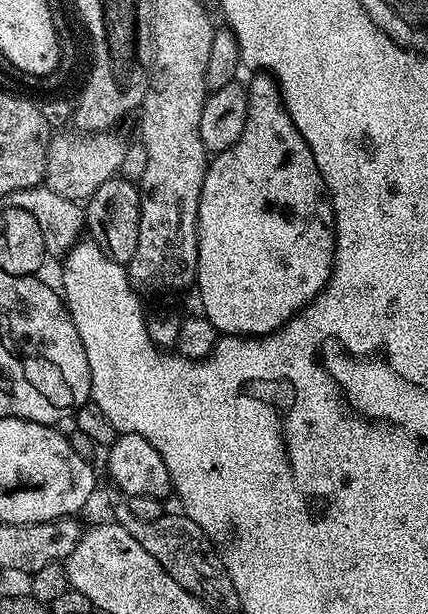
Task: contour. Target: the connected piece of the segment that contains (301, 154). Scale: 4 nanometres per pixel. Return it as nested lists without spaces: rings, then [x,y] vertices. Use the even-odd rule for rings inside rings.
[[[258,73],[255,79],[248,83],[248,117],[244,125],[244,133],[240,141],[228,151],[219,151],[209,160],[204,177],[204,185],[200,193],[198,206],[198,277],[196,291],[202,302],[201,314],[223,336],[236,335],[239,337],[265,337],[279,331],[292,316],[305,309],[313,299],[326,288],[330,274],[334,268],[334,207],[326,190],[326,182],[322,180],[320,169],[312,157],[312,149],[304,141],[304,137],[296,129],[292,117],[282,104],[282,95],[273,75]]]

